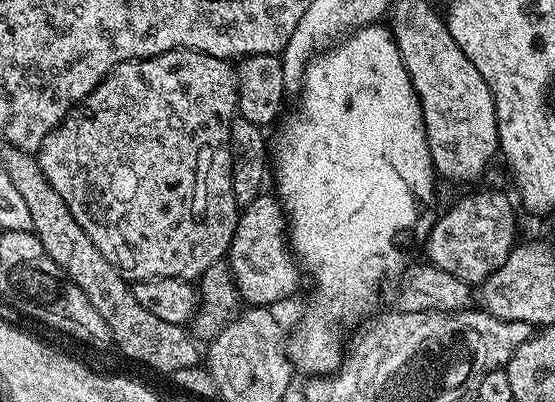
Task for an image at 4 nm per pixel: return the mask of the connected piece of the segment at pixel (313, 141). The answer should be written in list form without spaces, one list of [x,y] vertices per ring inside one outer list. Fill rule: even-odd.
[[[363,26],[310,61],[299,86],[301,106],[284,118],[285,126],[271,157],[275,173],[277,169],[275,196],[287,218],[289,247],[321,292],[305,322],[287,341],[290,361],[305,375],[332,375],[341,368],[343,348],[337,321],[344,319],[345,309],[337,301],[367,300],[397,261],[393,245],[424,242],[439,216],[432,205],[438,178],[425,138],[419,95],[413,90],[411,75],[407,75],[392,32],[383,26]]]

